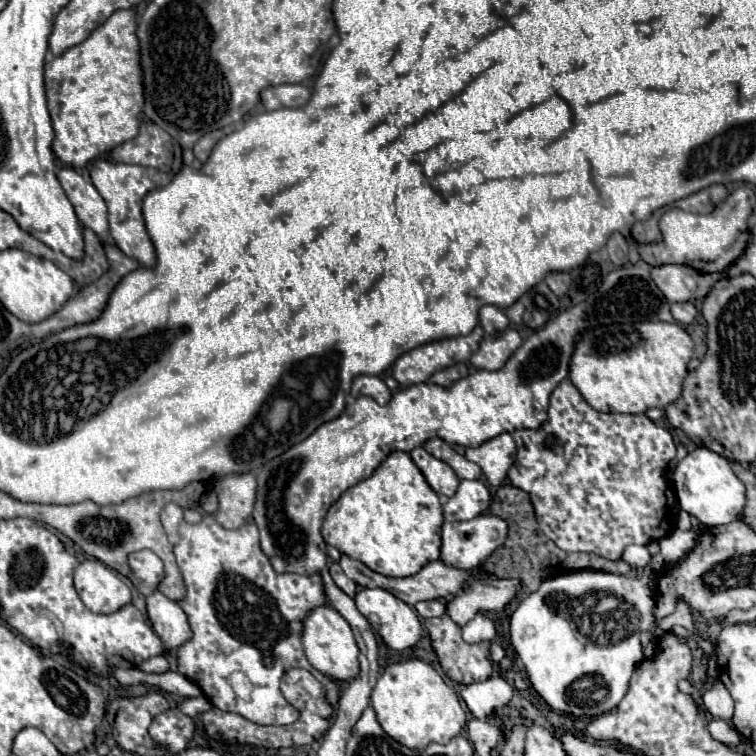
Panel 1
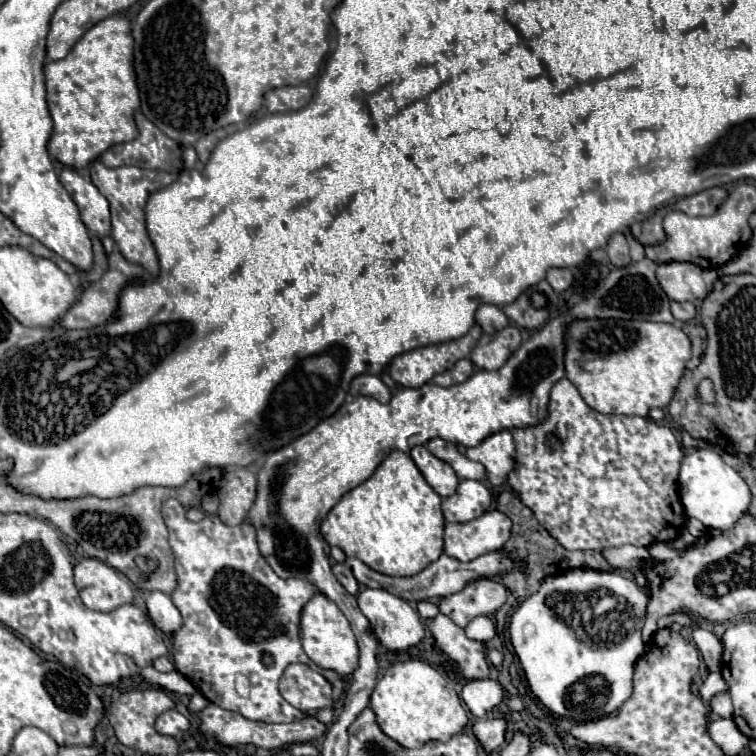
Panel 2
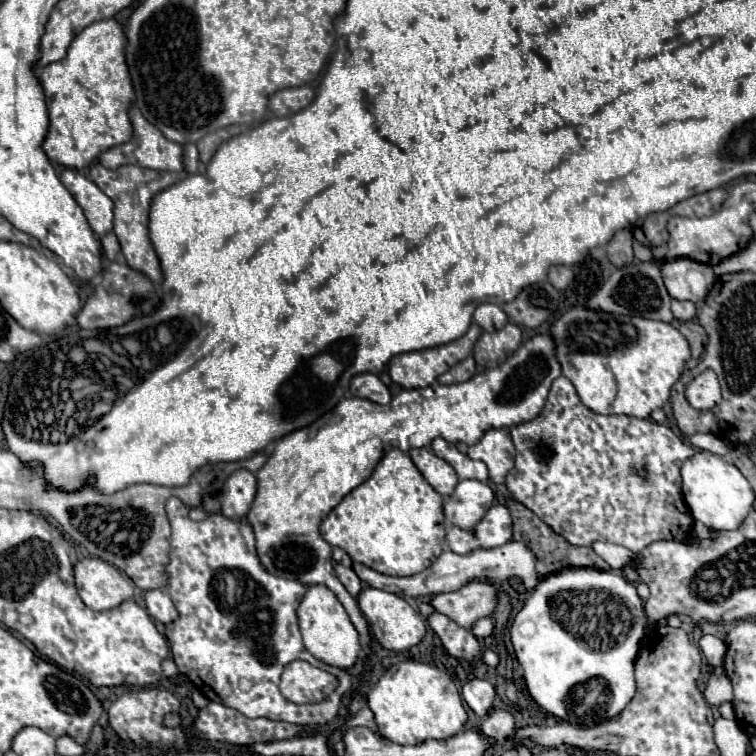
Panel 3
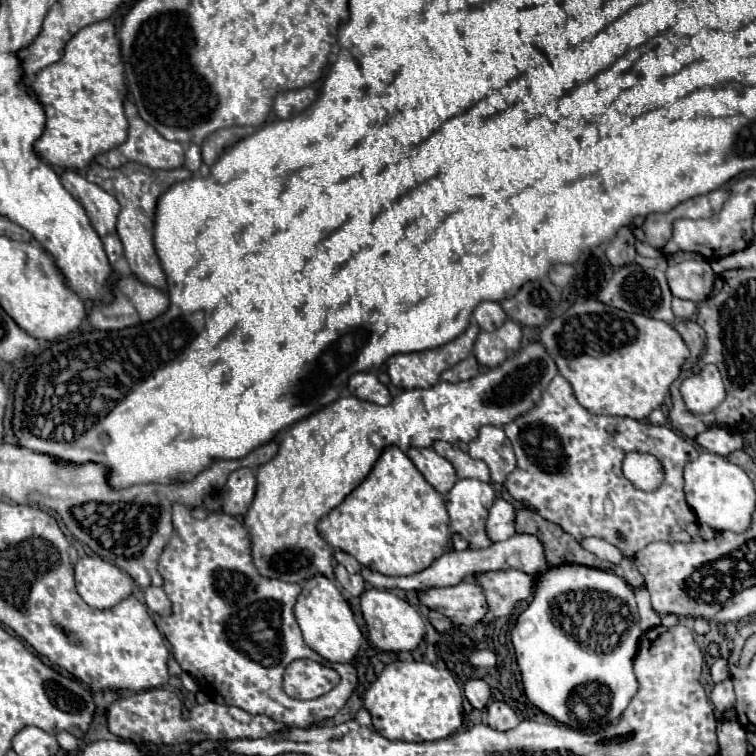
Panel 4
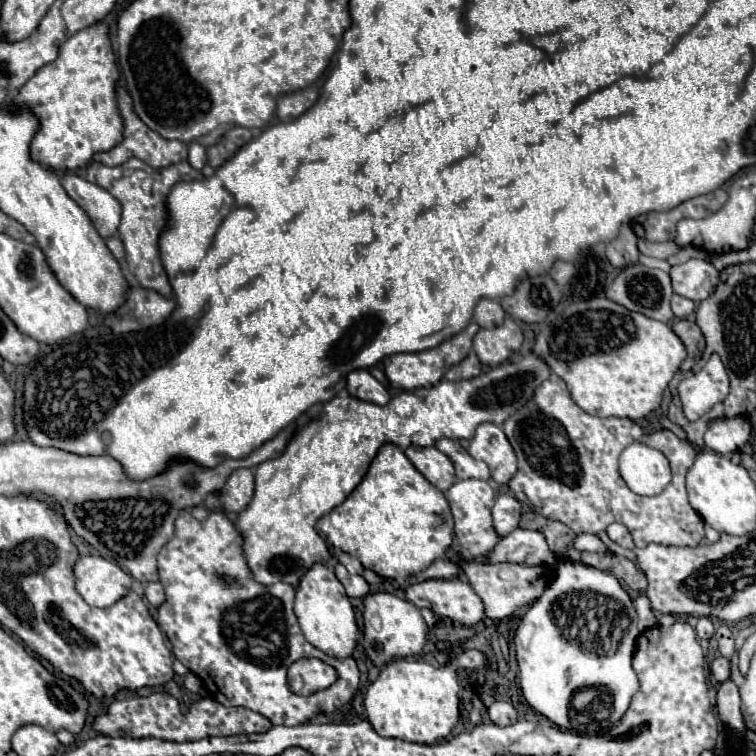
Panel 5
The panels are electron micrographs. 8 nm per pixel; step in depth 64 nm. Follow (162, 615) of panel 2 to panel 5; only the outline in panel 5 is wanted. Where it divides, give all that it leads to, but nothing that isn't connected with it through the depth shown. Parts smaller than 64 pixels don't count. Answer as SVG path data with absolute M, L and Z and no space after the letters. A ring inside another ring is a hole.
M148 582L144 596L148 598L148 602L152 606L160 606L164 602L164 588L162 588L162 584L160 582Z

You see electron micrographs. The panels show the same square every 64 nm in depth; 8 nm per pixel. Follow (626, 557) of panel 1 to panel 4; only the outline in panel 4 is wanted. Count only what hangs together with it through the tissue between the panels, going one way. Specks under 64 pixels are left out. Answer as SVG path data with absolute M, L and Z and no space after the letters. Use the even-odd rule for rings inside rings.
M584 538L580 542L580 546L584 550L588 550L588 552L596 554L602 560L608 560L608 562L614 562L614 564L618 564L622 560L620 550L616 546L612 546L612 544L608 544L606 540L600 540L600 538Z

